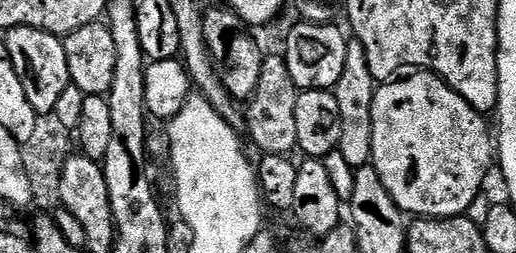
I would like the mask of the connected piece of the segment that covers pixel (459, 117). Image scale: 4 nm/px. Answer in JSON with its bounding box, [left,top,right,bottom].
[371,70,494,218]

